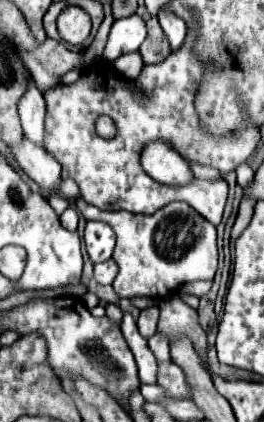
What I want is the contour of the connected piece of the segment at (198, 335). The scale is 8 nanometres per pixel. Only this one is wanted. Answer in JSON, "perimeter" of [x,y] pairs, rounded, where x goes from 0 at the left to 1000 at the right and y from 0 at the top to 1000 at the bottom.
{"perimeter":[[[674,697],[636,701],[636,711],[606,711],[598,730],[606,730],[598,782],[629,791],[644,806],[682,791],[705,791],[735,810],[742,829],[765,839],[765,853],[780,853],[780,787],[750,768],[742,735],[689,716]]]}

